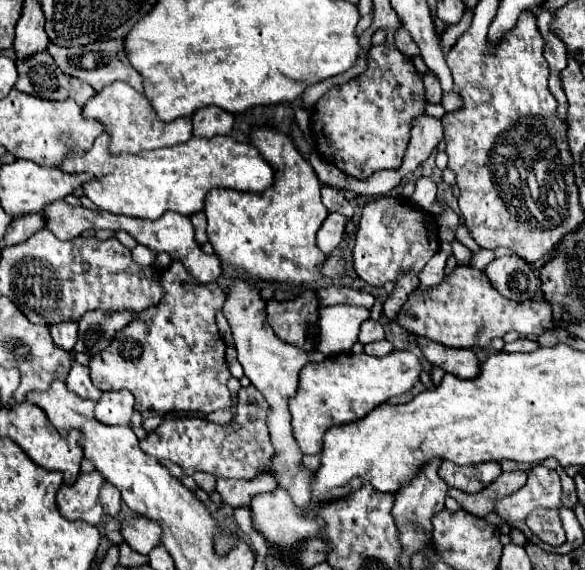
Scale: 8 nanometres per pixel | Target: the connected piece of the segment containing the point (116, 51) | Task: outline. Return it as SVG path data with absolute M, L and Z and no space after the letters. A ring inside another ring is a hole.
M100 40L100 42L92 42L88 46L78 46L78 48L62 48L56 44L48 44L46 52L52 54L56 66L60 66L60 72L88 82L96 92L100 92L104 86L116 80L122 80L130 84L134 90L142 92L142 76L136 70L132 70L132 64L124 54L122 40Z

